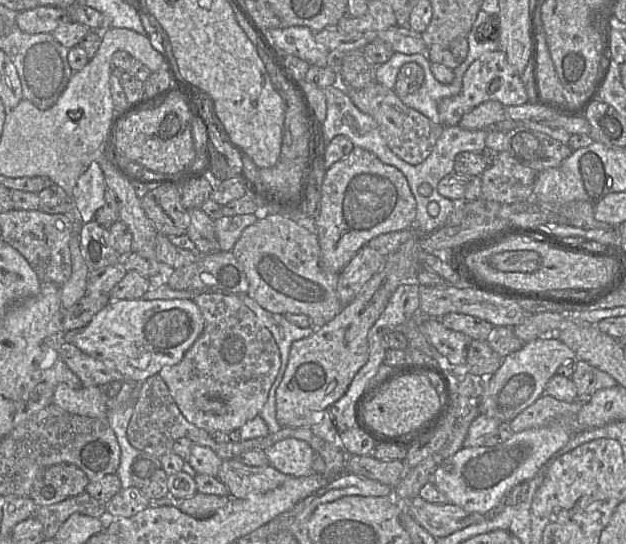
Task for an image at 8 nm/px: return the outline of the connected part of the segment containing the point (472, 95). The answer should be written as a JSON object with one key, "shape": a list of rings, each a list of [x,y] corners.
{"shape":[[[500,50],[486,52],[476,59],[463,76],[460,93],[439,101],[440,123],[443,126],[456,126],[466,113],[486,101],[498,101],[505,107],[524,105],[529,102],[521,75],[512,68],[505,53]]]}

